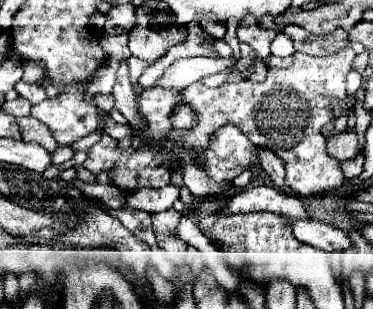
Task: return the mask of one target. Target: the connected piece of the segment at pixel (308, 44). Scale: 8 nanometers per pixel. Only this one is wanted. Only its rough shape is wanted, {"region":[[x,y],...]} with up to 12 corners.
{"region":[[289,24],[296,51],[327,57],[351,45],[345,29],[314,35]]}

